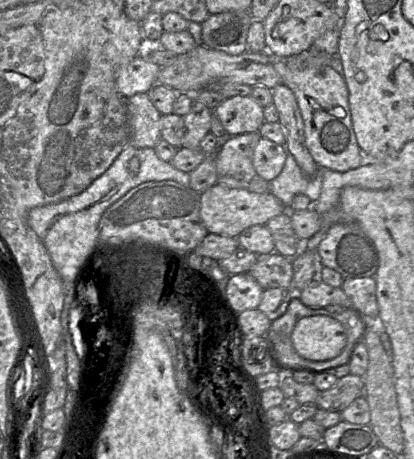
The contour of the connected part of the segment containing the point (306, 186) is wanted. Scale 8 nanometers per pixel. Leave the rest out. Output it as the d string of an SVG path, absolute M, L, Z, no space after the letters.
M287 152L281 173L269 182L270 192L281 201L287 210L290 210L290 204L296 194L304 194L308 196L313 204L313 202L319 198L321 193L323 169L327 168L318 168L317 173L313 177L307 177L303 174L293 155Z

